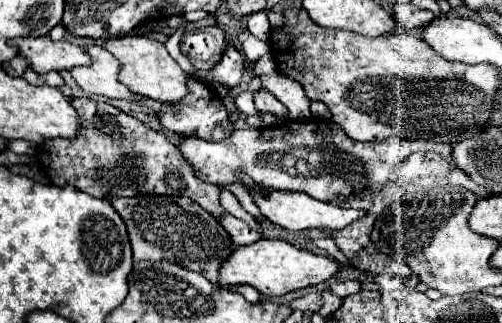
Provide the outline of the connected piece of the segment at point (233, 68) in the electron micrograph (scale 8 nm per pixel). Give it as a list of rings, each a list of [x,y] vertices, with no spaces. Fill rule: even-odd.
[[[228,45],[228,51],[224,53],[224,59],[220,59],[220,63],[212,69],[212,77],[220,85],[226,85],[226,87],[234,89],[244,75],[244,67],[246,67],[244,65],[244,55],[238,49]]]

